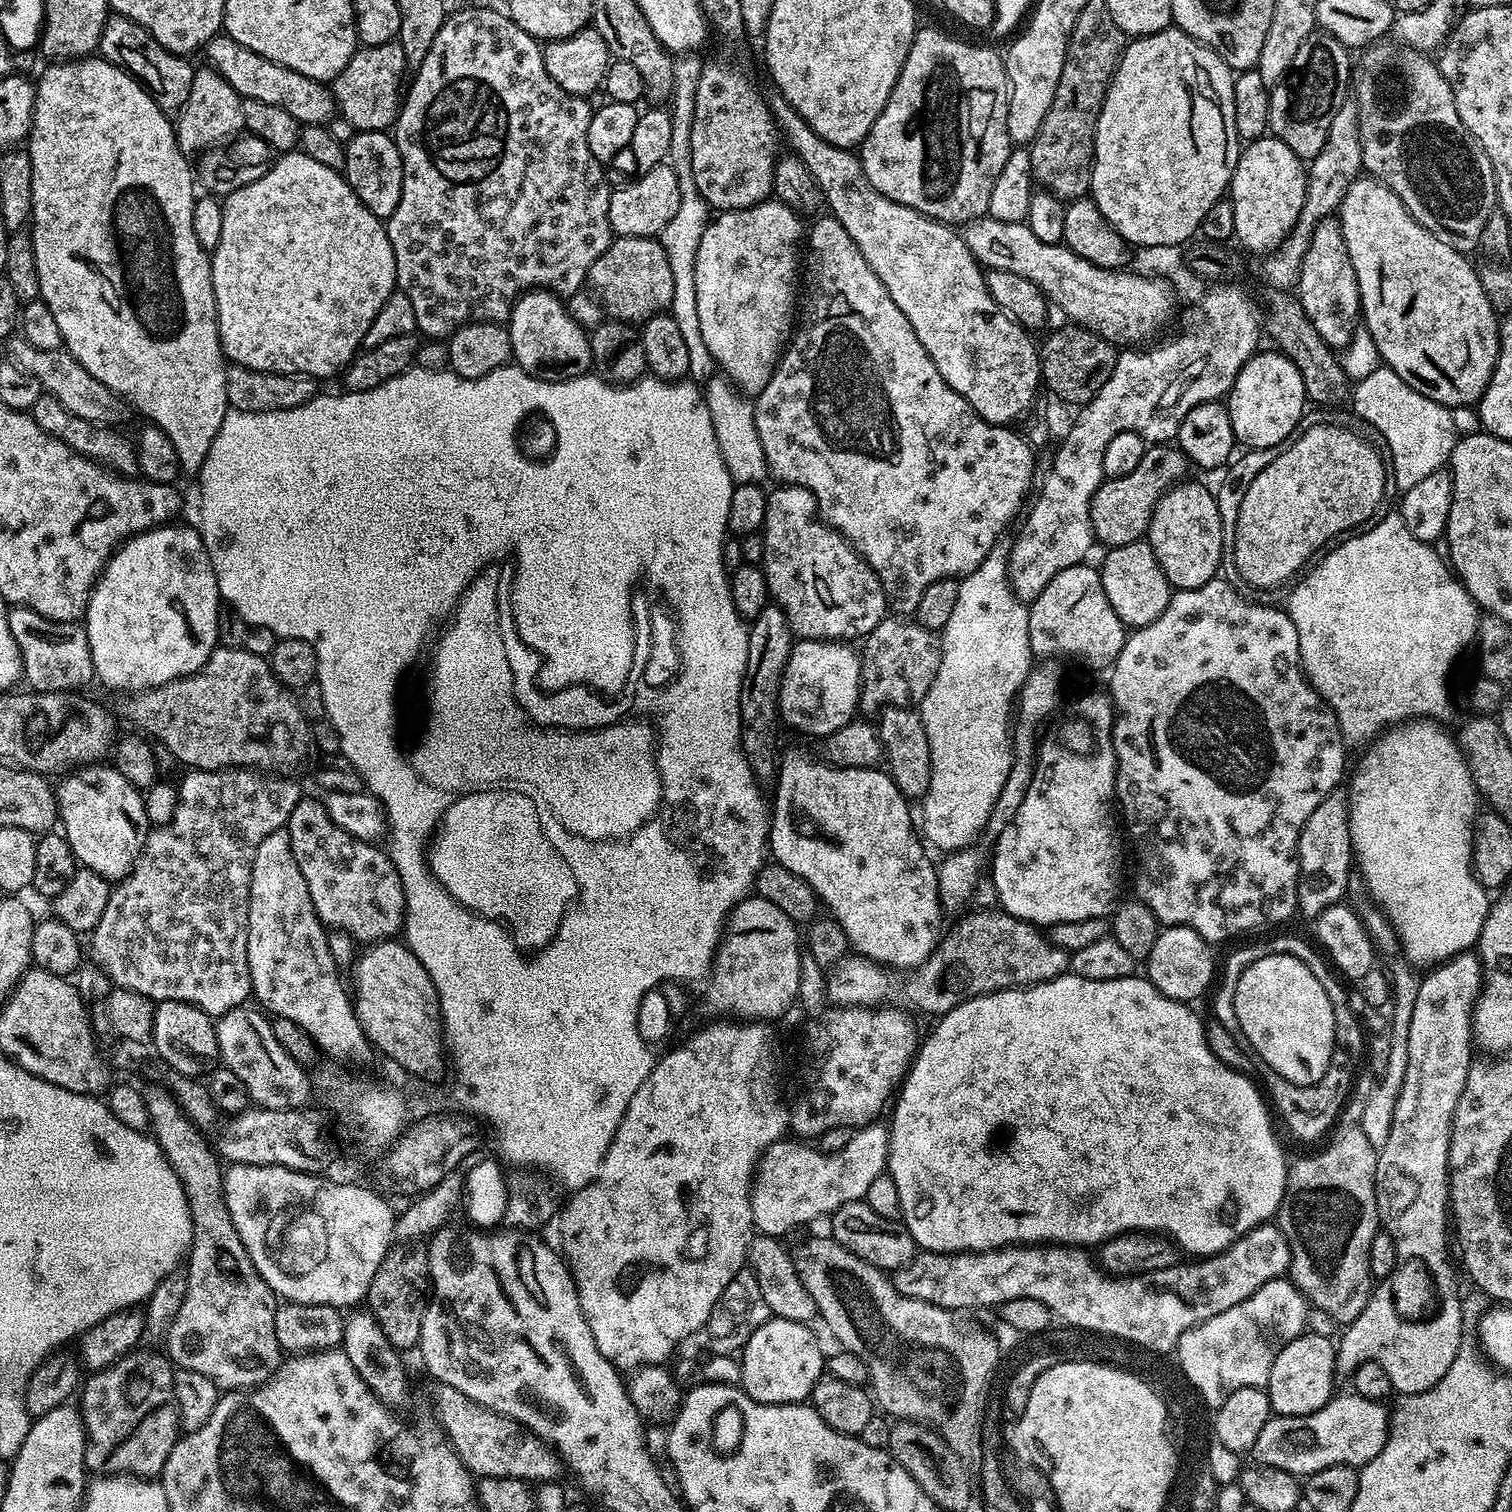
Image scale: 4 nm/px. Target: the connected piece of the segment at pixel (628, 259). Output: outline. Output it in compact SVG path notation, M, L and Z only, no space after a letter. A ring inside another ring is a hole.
M616 236L610 247L598 258L598 262L594 262L594 266L588 271L588 280L603 301L605 313L611 319L624 320L633 326L643 325L652 316L668 312L672 306L674 274L670 274L666 250L659 239L650 236Z

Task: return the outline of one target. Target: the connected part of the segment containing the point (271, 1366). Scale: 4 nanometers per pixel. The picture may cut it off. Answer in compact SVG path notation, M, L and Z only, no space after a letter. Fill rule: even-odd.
M159 1091L147 1093L148 1109L152 1119L150 1132L164 1155L171 1161L172 1168L180 1175L180 1181L188 1193L188 1206L192 1209L194 1229L190 1255L186 1260L188 1289L173 1324L167 1330L166 1355L173 1365L183 1370L206 1374L206 1378L210 1378L221 1390L251 1390L272 1380L282 1363L278 1338L274 1334L278 1297L272 1291L272 1287L258 1274L254 1262L250 1262L250 1254L246 1254L242 1238L238 1238L234 1230L230 1210L224 1201L222 1164L214 1155L209 1143L207 1146L204 1142L205 1133L189 1122L170 1092Z

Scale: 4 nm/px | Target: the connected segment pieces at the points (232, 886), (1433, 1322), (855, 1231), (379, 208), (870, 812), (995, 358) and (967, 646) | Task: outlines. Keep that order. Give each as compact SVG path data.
M220 768L217 772L201 772L192 770L184 781L179 781L178 806L168 824L153 827L148 833L146 842L140 851L140 857L134 862L130 874L113 887L110 902L106 902L106 910L102 918L98 918L98 926L90 933L92 940L91 963L108 976L113 985L126 990L134 990L153 1002L162 1000L177 1000L198 1006L207 1016L219 1018L230 1010L249 1003L252 996L250 982L250 966L246 958L246 942L248 941L248 899L250 898L250 882L254 854L258 846L262 846L262 838L277 832L287 825L294 806L302 799L300 784L296 780L287 780L287 775L273 774L268 770L254 768Z
M1475 951L1460 952L1451 960L1443 964L1435 965L1427 977L1421 979L1418 986L1418 998L1414 1002L1414 1018L1410 1018L1410 1042L1408 1043L1408 1061L1406 1062L1406 1078L1402 1078L1402 1090L1398 1094L1398 1104L1394 1106L1394 1120L1390 1122L1390 1138L1386 1138L1386 1146L1378 1149L1376 1158L1376 1205L1380 1215L1380 1223L1383 1231L1392 1239L1396 1251L1396 1265L1386 1279L1379 1281L1373 1287L1362 1314L1351 1320L1343 1329L1342 1335L1336 1344L1336 1371L1340 1374L1350 1374L1362 1362L1378 1362L1382 1370L1390 1378L1393 1389L1400 1394L1425 1392L1430 1390L1450 1370L1450 1362L1459 1354L1464 1336L1464 1308L1460 1305L1460 1284L1456 1281L1456 1268L1448 1257L1448 1236L1450 1240L1450 1201L1448 1199L1448 1147L1450 1146L1450 1134L1452 1133L1452 1119L1454 1110L1458 1106L1458 1098L1466 1086L1466 1074L1470 1070L1474 1059L1474 1033L1472 1031L1472 1014L1476 1011L1476 1001L1484 986L1484 965Z
M863 1200L846 1202L830 1217L832 1223L831 1239L837 1240L850 1254L862 1258L870 1266L879 1268L885 1274L894 1274L902 1266L906 1266L915 1258L918 1245L910 1230L900 1220L882 1218L870 1210L870 1206Z
M387 131L358 132L344 145L344 180L358 194L358 202L370 210L379 220L387 222L394 210L398 210L398 202L402 198L402 178L404 177L404 159L398 150L395 139Z
M786 752L778 760L778 775L774 780L774 785L776 784L776 801L773 799L770 804L768 847L771 859L775 863L781 864L786 870L790 870L790 874L805 880L816 891L823 907L827 911L829 908L833 912L829 913L834 917L836 923L842 926L849 945L859 955L865 956L867 960L875 960L877 964L895 966L900 970L915 968L931 952L936 951L936 945L942 939L942 931L940 932L942 909L940 907L940 895L938 894L938 878L936 877L937 865L928 861L928 856L924 853L925 845L922 843L917 829L916 832L912 829L912 812L908 809L909 801L898 790L898 786L892 781L891 775L887 771L880 772L879 767L852 768L837 766L835 763L833 763L834 765L816 764L815 758L808 752Z
M783 98L771 101L772 119L779 131L788 139L791 151L810 170L820 188L823 203L828 204L827 211L854 238L854 246L862 250L862 258L870 262L870 270L878 274L882 286L894 298L894 306L906 314L918 342L926 346L926 354L938 366L938 374L987 424L1011 425L1025 415L1037 399L1036 387L1042 384L1040 375L1040 354L1037 341L1032 341L1027 331L1012 317L1007 316L994 302L990 290L984 282L981 265L977 264L971 250L966 246L963 235L955 227L941 221L923 216L910 206L902 206L886 198L870 182L864 173L864 167L855 151L839 148L823 140L807 122L801 118Z
M1007 543L995 544L982 566L960 580L958 602L940 636L942 662L938 666L938 674L930 690L926 690L926 698L918 705L922 726L926 726L926 738L930 742L932 763L930 786L922 798L922 836L929 845L932 843L934 847L941 848L944 854L973 847L981 839L986 818L990 818L990 810L994 810L994 802L998 802L998 794L1002 794L1002 786L1006 786L1006 774L1010 774L1014 705L1020 688L1028 681L1028 674L1034 668L1028 637L1029 605L1016 597L1016 591L1008 580L1009 553Z

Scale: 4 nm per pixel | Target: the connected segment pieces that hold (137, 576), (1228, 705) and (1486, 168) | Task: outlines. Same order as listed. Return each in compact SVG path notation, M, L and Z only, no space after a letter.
M169 522L161 527L152 528L149 532L139 532L132 539L124 541L113 552L103 572L100 573L96 587L92 589L92 596L88 599L88 611L86 613L86 627L88 641L90 642L90 654L92 655L92 667L98 680L109 684L112 690L121 692L141 692L144 688L157 688L171 680L177 680L179 676L189 676L196 672L210 658L210 654L218 647L216 635L218 634L218 610L222 606L220 591L216 575L212 569L210 558L206 554L206 546L199 531L195 527L187 528L184 524Z
M1223 578L1214 579L1201 588L1185 588L1183 590L1173 591L1170 602L1162 615L1154 622L1150 622L1150 626L1135 629L1125 639L1122 650L1118 654L1115 664L1110 669L1110 675L1112 675L1110 695L1114 705L1112 745L1114 746L1114 754L1116 755L1115 799L1118 801L1119 811L1122 813L1123 827L1130 837L1131 847L1132 844L1136 847L1135 899L1140 900L1146 906L1150 906L1150 910L1155 914L1156 919L1160 921L1161 925L1174 928L1192 928L1200 937L1209 942L1228 940L1231 936L1238 935L1239 932L1248 932L1251 928L1260 928L1263 924L1270 923L1271 920L1288 920L1292 915L1294 917L1297 915L1296 883L1298 882L1298 874L1300 873L1300 862L1296 858L1296 847L1300 841L1300 831L1306 822L1306 818L1310 818L1310 814L1314 814L1314 809L1318 807L1318 802L1322 802L1322 798L1326 798L1326 794L1330 794L1335 788L1341 787L1343 780L1340 779L1344 776L1344 748L1346 749L1346 741L1344 735L1340 733L1340 727L1336 721L1335 714L1332 712L1332 708L1320 699L1320 695L1316 692L1316 689L1308 682L1304 665L1300 662L1298 630L1294 630L1294 622L1289 618L1287 611L1280 609L1279 612L1278 609L1267 608L1264 604L1247 604L1236 591L1237 589Z
M1392 38L1369 44L1357 56L1360 57L1357 60L1355 57L1350 72L1350 92L1358 109L1356 124L1360 128L1363 171L1394 190L1409 214L1430 230L1438 242L1446 242L1446 246L1454 250L1472 254L1480 248L1486 218L1498 208L1496 175L1482 146L1469 134L1466 126L1462 126L1458 106L1454 106L1452 87L1440 72L1439 63L1429 53Z

